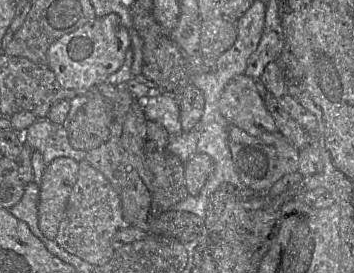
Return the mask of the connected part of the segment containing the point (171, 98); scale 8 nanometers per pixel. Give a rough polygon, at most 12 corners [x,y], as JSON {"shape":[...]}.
{"shape":[[176,92],[137,100],[147,120],[170,138],[182,133]]}

